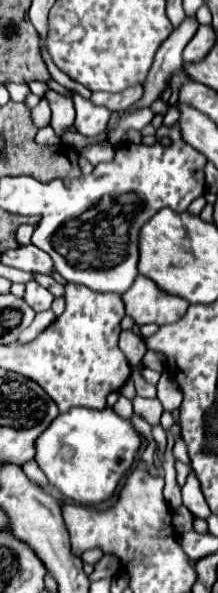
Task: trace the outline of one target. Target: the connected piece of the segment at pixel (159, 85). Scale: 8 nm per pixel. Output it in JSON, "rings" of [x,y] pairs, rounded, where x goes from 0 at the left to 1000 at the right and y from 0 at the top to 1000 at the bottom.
{"rings":[[[844,32],[844,39],[780,59],[780,66],[761,66],[761,76],[725,83],[688,126],[661,140],[661,164],[606,180],[688,180],[688,174],[734,164],[771,133],[817,120],[817,113],[835,113],[844,106],[835,86],[853,73],[872,73],[872,66],[890,62],[899,49],[908,49],[899,32]]]}

